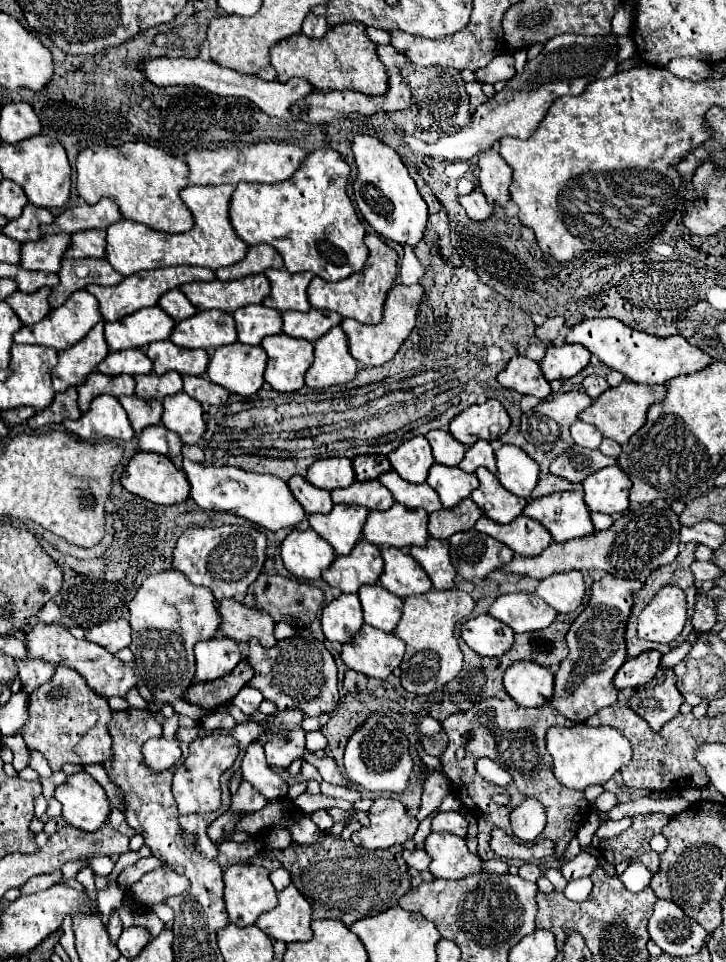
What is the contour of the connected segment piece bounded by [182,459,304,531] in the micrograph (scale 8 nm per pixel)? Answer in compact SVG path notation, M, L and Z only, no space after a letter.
M184 459L182 469L190 483L190 497L204 511L228 511L258 523L264 529L278 531L282 527L294 527L304 519L304 509L298 505L286 481L274 475L258 475L238 467L214 467L200 465Z

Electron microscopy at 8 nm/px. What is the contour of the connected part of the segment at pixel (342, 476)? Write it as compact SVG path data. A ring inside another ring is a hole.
M340 457L340 459L318 459L308 467L306 479L320 489L334 491L334 489L344 489L352 485L354 479L354 469L352 469L352 459Z

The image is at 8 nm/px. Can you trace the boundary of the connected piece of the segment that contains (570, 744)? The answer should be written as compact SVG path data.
M576 725L572 729L550 727L546 731L546 747L554 759L554 777L568 789L576 791L584 791L590 785L604 785L614 771L624 767L632 757L630 741L618 729L606 725Z

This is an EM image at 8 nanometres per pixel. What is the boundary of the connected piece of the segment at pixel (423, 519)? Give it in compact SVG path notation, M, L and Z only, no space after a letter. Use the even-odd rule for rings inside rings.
M394 503L388 511L370 511L362 535L380 547L422 547L430 537L428 513Z

